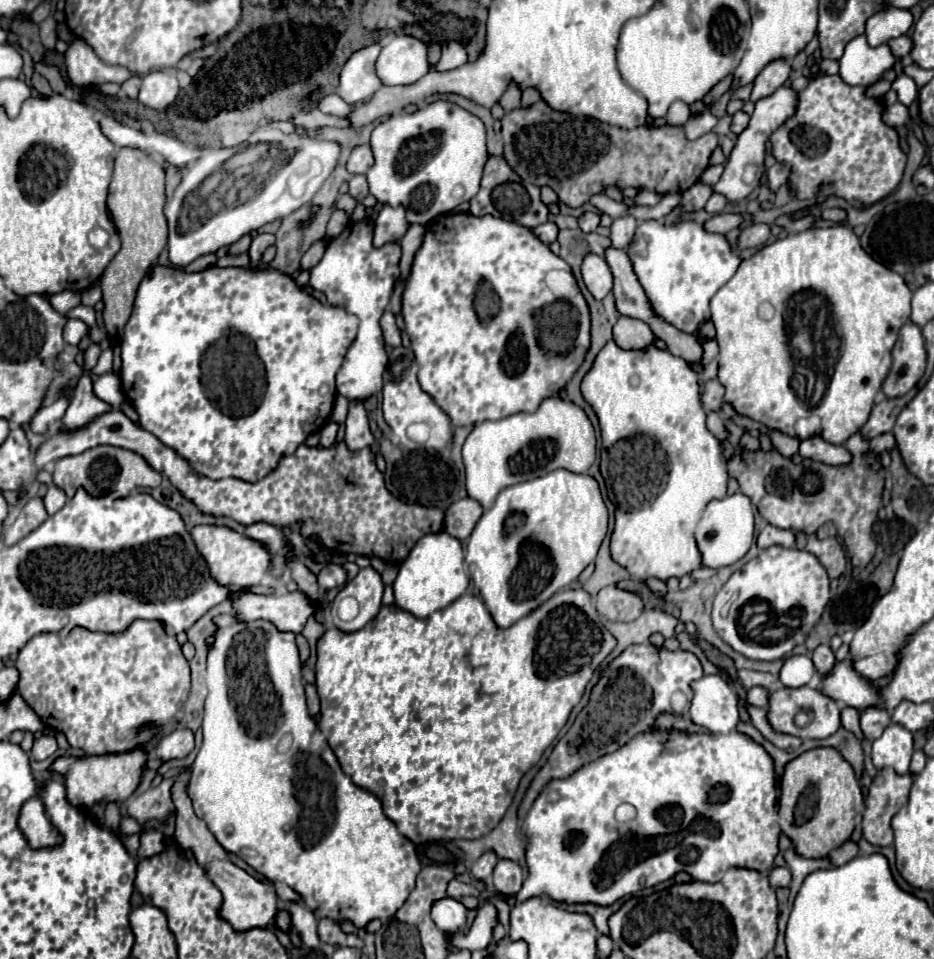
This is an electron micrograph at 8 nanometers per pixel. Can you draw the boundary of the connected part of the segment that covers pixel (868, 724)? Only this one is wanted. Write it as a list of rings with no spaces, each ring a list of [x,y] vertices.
[[[868,709],[868,713],[864,713],[864,717],[860,717],[860,727],[866,739],[874,741],[876,737],[880,737],[880,733],[890,725],[890,715],[888,713],[880,713],[880,709]]]

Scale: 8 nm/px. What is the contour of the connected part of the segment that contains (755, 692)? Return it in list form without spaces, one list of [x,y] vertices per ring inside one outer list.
[[[754,687],[748,691],[748,703],[754,707],[768,707],[768,691],[764,687]]]

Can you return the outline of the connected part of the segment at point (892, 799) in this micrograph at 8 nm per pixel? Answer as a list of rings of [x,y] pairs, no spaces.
[[[880,769],[872,779],[862,821],[864,839],[872,845],[892,845],[894,835],[890,821],[908,803],[912,775],[898,775],[894,769]]]

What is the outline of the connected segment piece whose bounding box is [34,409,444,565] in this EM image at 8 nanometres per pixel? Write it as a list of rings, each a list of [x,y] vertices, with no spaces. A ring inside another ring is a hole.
[[[112,409],[98,415],[80,429],[56,429],[36,449],[34,465],[38,471],[42,471],[56,459],[84,453],[96,445],[114,445],[140,453],[158,473],[164,473],[172,485],[202,513],[210,513],[214,517],[232,517],[240,525],[270,523],[276,527],[290,527],[300,523],[300,535],[306,541],[310,537],[318,537],[320,545],[332,555],[356,553],[364,557],[380,557],[386,563],[400,565],[420,537],[432,531],[440,531],[444,525],[444,513],[440,509],[406,505],[386,491],[383,474],[376,467],[370,447],[350,451],[344,441],[336,441],[330,447],[300,445],[292,455],[284,455],[276,469],[272,469],[266,477],[262,477],[262,481],[256,483],[242,479],[214,481],[196,473],[184,457],[166,447],[150,431],[132,423],[122,411]]]

